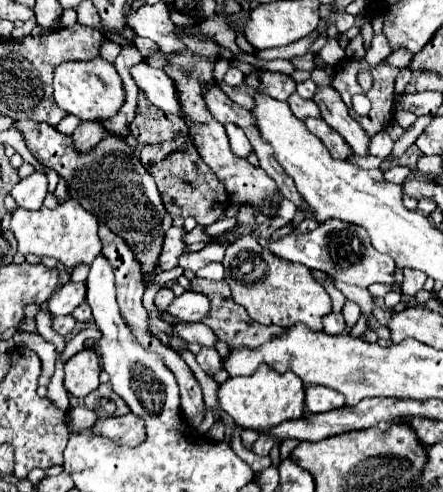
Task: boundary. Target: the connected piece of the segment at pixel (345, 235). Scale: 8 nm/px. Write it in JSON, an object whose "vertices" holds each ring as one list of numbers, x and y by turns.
{"vertices":[[325,221,315,231,299,235,289,233,277,241,271,241,267,249,277,255,279,259,285,259,289,263,301,263,309,269,319,269,331,275,337,281,357,285,367,289,371,283,395,283,395,263,391,257,375,251,369,237,363,233,363,229,355,225,347,225,345,221]]}

